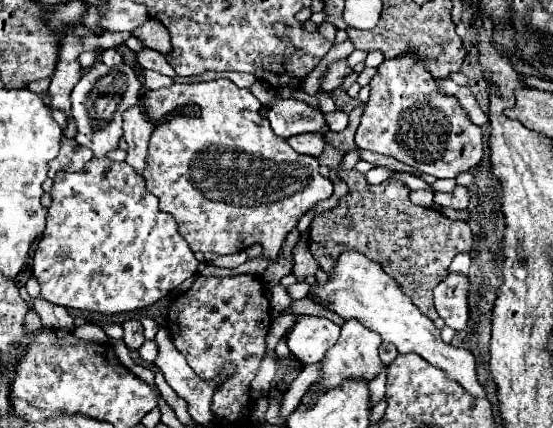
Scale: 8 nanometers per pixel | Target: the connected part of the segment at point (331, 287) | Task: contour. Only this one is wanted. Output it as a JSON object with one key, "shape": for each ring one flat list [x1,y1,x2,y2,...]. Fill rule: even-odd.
{"shape":[[346,251,338,257,334,275,328,277,328,283,324,287,310,287,310,293,320,297,322,301,332,303,332,309,342,317,342,319,358,319,364,327,376,331,382,341,396,345,398,353,418,353,424,357,430,365,446,371,452,379,456,379,470,395,476,397,486,397,486,387,478,381,476,375,476,359,468,349,454,347,450,343,444,343,440,337,440,329,424,317,414,303,410,301,408,295,404,295,394,283,390,275,382,271,382,267,368,257,356,253,356,251]]}

